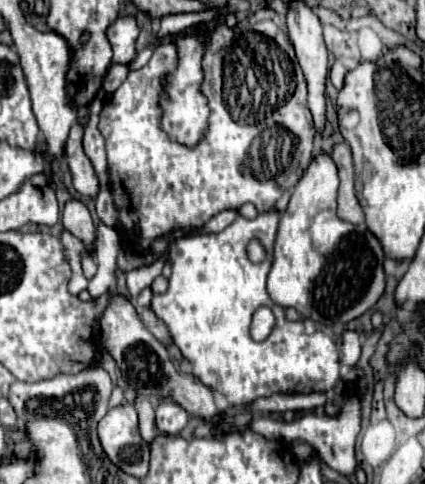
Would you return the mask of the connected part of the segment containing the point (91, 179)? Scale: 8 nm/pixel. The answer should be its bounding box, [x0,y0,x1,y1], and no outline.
[66,121,98,199]

